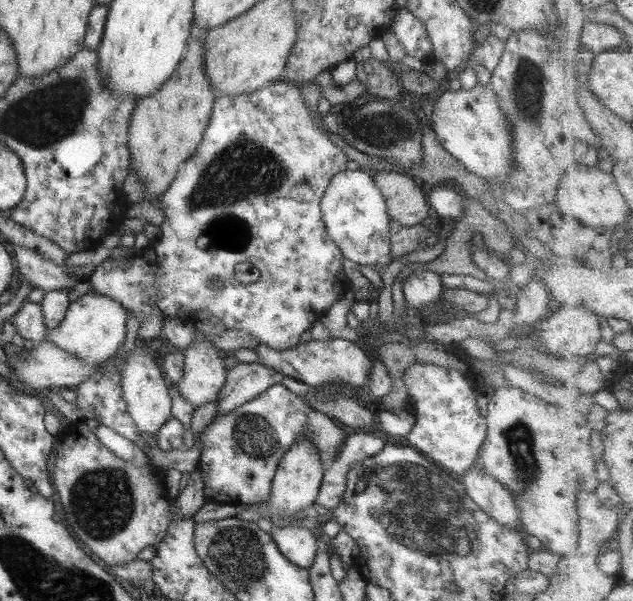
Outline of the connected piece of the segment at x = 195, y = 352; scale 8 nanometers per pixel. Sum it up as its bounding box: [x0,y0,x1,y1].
[170,337,225,409]

